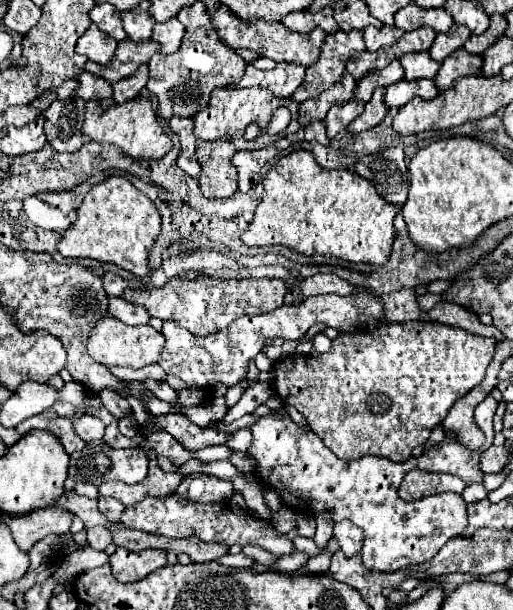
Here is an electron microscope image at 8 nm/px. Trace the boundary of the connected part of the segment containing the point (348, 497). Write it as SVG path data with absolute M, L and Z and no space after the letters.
M485 397L475 408L474 419L483 419L483 425L479 427L485 431L486 440L481 449L469 451L455 441L447 441L439 449L431 447L419 459L411 457L405 463L393 463L375 455L365 455L361 459L339 459L313 431L297 427L289 415L259 417L259 421L251 427L253 443L247 453L255 457L257 477L273 487L285 505L301 513L319 513L329 509L333 511L335 521L349 519L361 527L365 533L363 547L359 551L363 565L367 569L391 573L433 559L453 535L463 533L467 527L465 501L461 495L443 493L407 503L397 495L403 477L413 469L421 469L429 473L457 475L467 485L481 483L483 471L479 459L481 453L493 444L495 409L497 401L493 397Z

